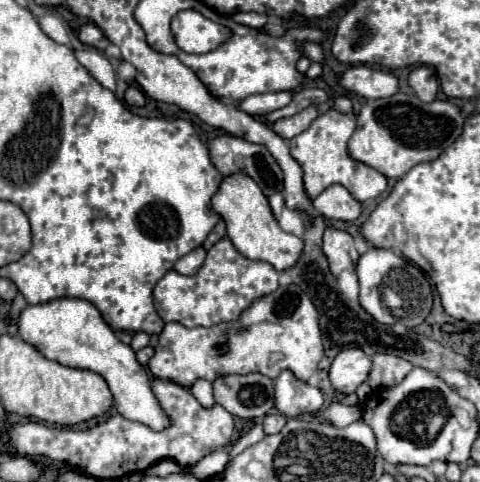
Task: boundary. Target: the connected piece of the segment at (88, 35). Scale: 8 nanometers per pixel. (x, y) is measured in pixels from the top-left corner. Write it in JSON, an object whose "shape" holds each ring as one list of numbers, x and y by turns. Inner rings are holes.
{"shape":[[85,23,81,29,79,29,79,41,87,47,95,47,99,51,103,51,107,47,107,39,105,35,99,31,99,27,95,27,93,23]]}

